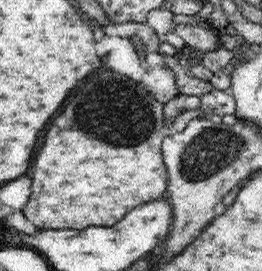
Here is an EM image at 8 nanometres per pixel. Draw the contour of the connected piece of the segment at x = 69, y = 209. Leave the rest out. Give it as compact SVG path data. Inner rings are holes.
M108 69L86 77L46 131L24 215L40 229L80 231L88 225L110 227L130 207L162 197L169 183L160 151L165 138L162 110L163 103L138 80Z

